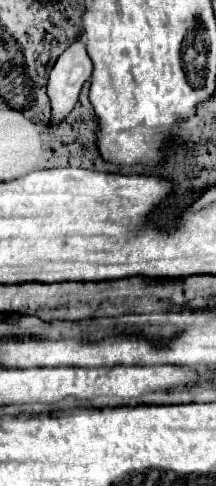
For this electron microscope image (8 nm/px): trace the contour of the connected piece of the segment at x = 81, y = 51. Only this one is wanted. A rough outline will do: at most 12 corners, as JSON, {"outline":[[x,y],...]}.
{"outline":[[83,33],[49,75],[51,123],[65,119],[91,77]]}

